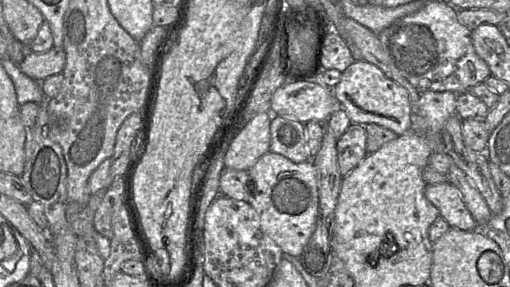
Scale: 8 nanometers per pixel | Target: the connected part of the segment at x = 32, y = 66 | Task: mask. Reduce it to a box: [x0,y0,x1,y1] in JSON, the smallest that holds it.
[18,47,65,82]

